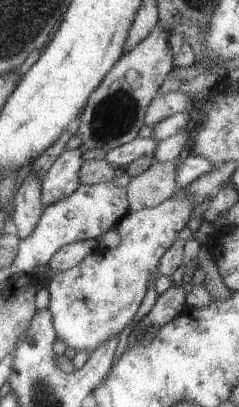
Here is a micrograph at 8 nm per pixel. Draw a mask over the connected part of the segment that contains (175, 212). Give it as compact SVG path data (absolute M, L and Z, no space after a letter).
M177 189L170 199L150 209L128 212L118 225L122 238L119 246L98 249L78 265L50 278L48 307L57 339L63 339L76 351L89 349L93 352L108 338L127 331L147 292L151 274L158 274L161 257L178 238L179 231L187 226L195 208L185 189Z

